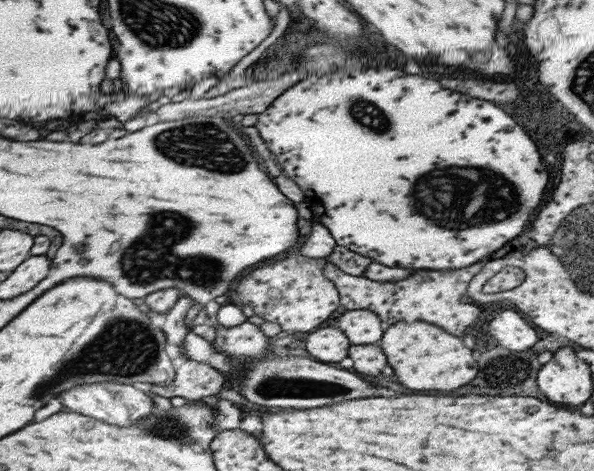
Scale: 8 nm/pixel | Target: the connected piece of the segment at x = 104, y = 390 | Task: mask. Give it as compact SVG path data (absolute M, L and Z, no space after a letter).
M106 382L90 385L84 384L60 394L58 398L67 410L91 416L96 420L101 420L112 426L130 426L133 422L153 412L153 402L148 396L148 393L142 393L140 390L136 390L128 384Z

